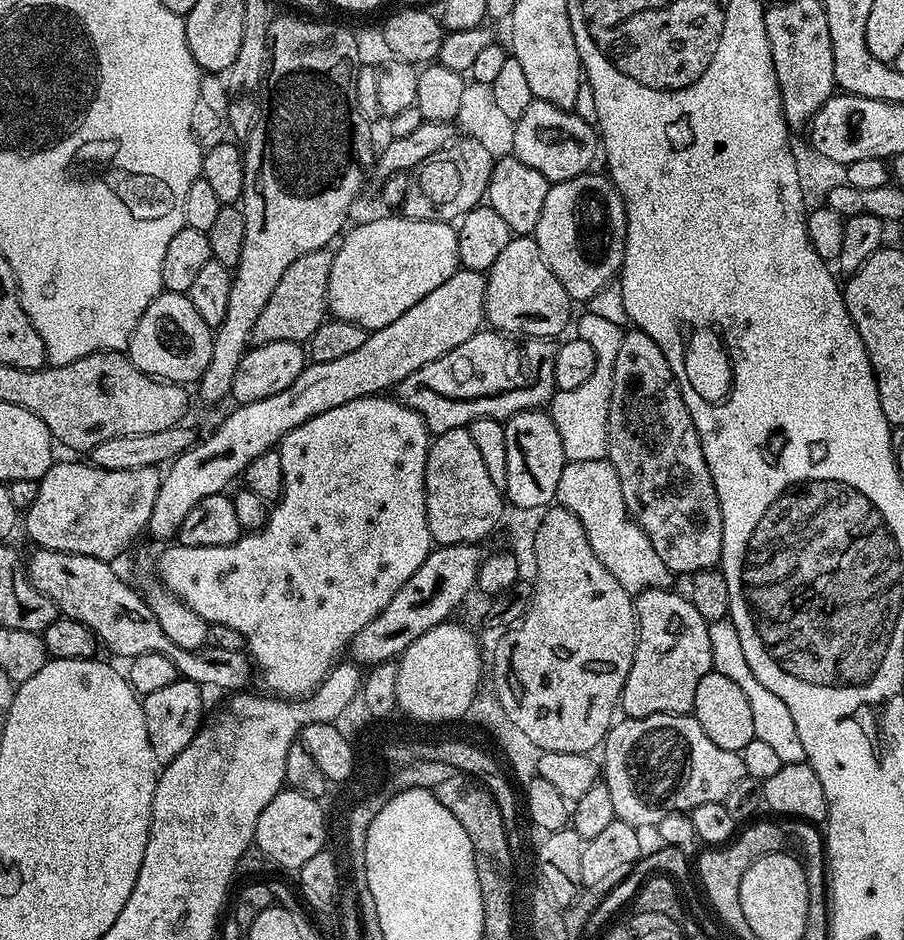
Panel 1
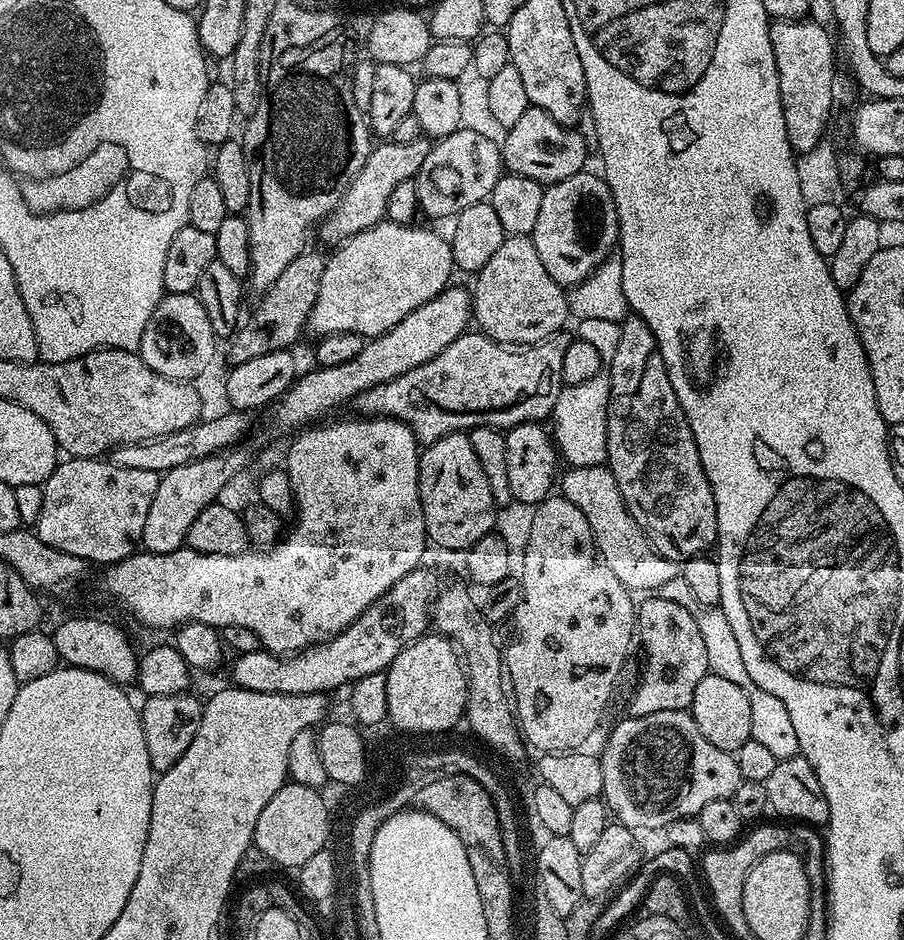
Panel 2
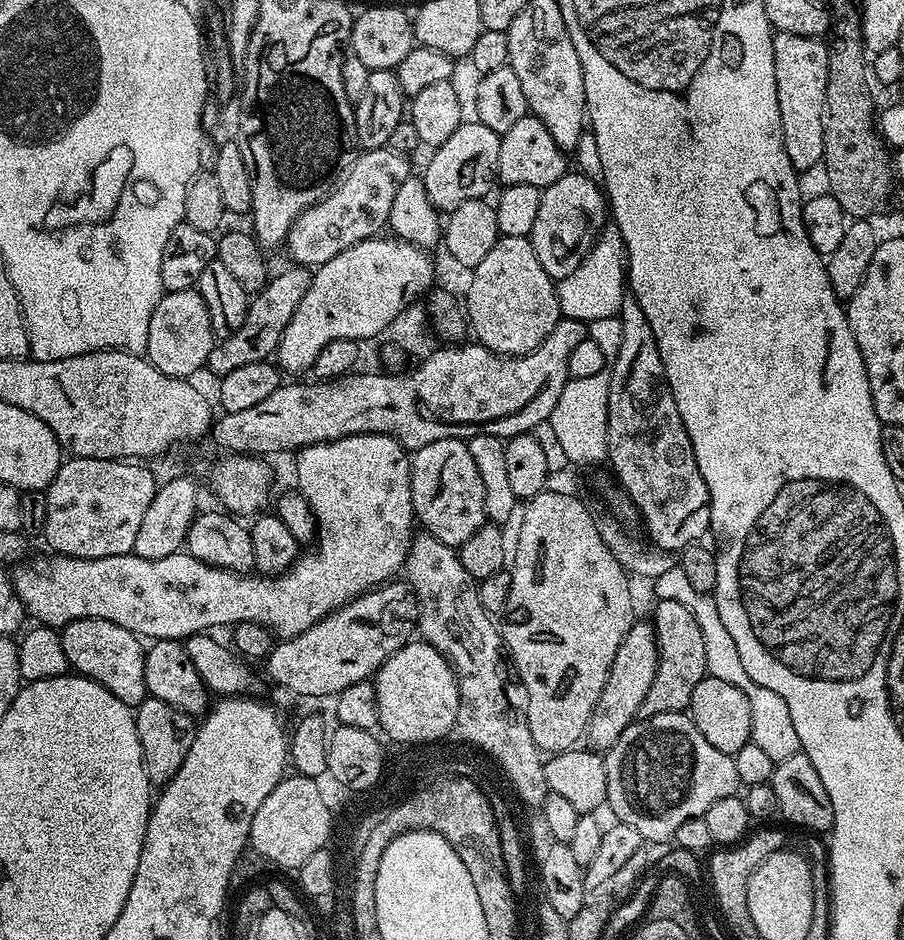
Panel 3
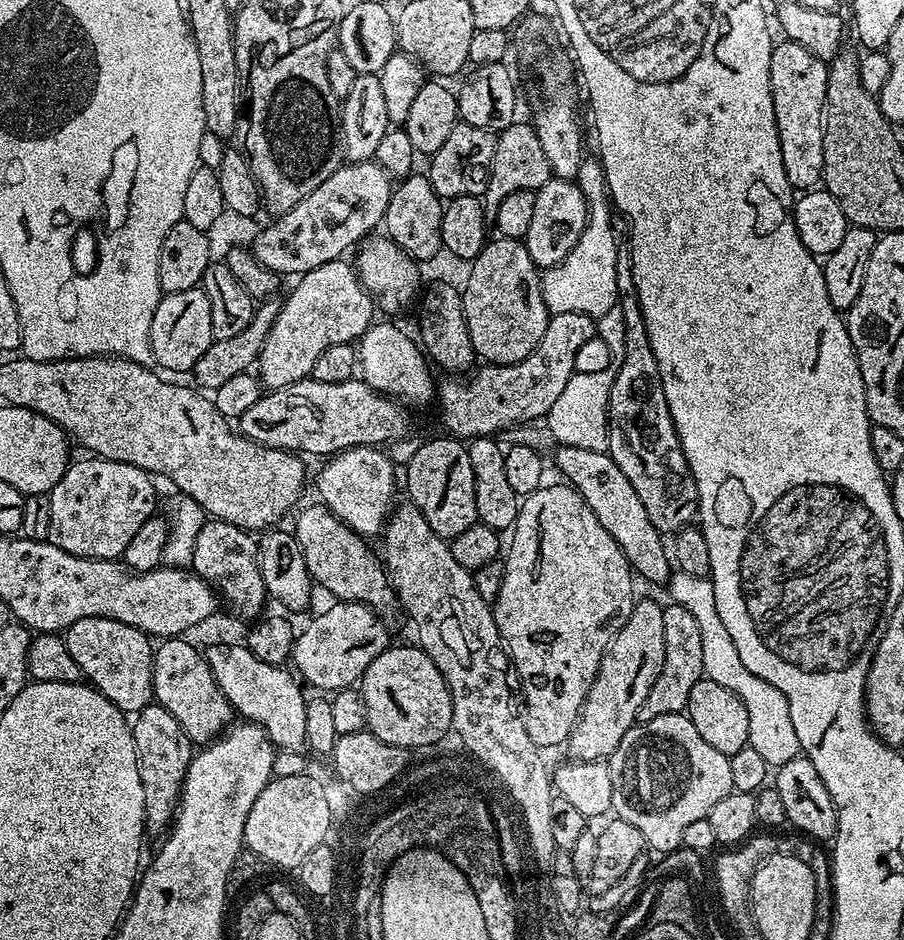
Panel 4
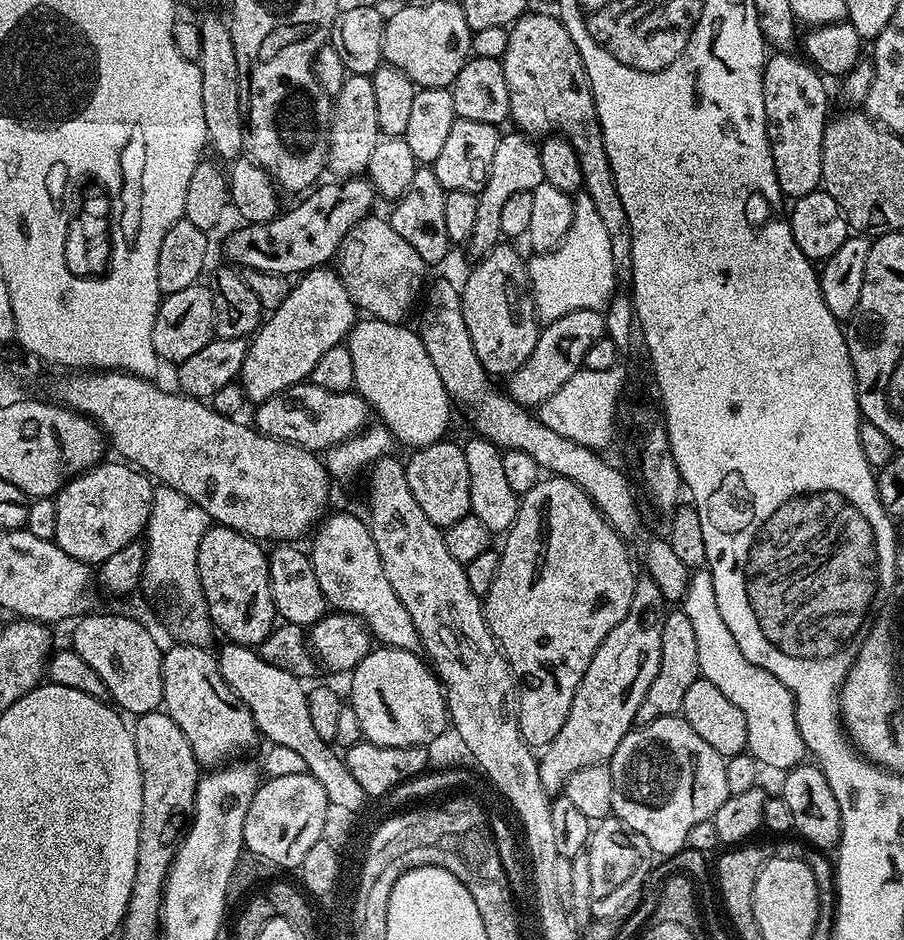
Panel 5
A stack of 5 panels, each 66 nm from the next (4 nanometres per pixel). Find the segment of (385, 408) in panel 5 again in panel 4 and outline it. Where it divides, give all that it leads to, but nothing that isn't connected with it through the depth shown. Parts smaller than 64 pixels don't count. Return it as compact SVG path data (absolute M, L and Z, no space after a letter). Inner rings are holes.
M377 321L358 341L360 376L376 392L389 395L405 403L424 404L436 394L436 382L432 380L431 367L423 349L398 327Z

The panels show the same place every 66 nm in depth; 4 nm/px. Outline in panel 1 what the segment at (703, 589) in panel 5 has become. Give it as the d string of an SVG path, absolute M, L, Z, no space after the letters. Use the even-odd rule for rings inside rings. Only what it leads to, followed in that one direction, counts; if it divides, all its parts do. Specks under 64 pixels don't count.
M731 619L711 621L708 633L712 667L718 674L726 674L726 678L731 678L742 689L742 694L746 694L754 717L756 739L768 743L778 753L781 764L805 763L802 738L798 738L798 729L794 726L794 718L790 718L790 710L786 710L786 702L782 702L778 694L770 694L770 690L766 690L766 686L762 686L762 682L754 678L749 664L746 663L746 654L742 654L742 642L738 638L738 630L734 630Z

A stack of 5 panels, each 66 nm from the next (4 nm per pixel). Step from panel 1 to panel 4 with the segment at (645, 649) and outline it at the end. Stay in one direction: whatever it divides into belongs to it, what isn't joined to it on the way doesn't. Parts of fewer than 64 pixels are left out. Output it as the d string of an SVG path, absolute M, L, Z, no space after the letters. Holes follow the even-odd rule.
M672 602L665 607L662 622L666 622L666 658L644 703L643 715L648 718L667 712L683 713L688 706L690 690L694 690L694 682L704 676L702 634L698 630L698 622L694 622L694 614L690 614L686 606Z

